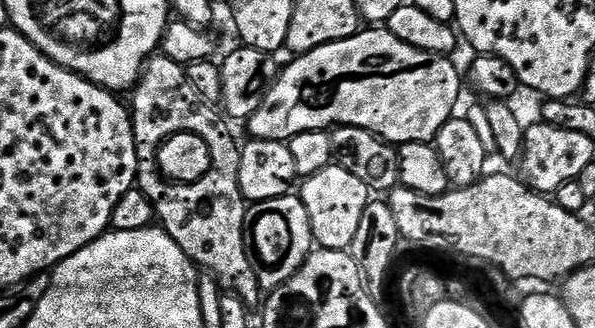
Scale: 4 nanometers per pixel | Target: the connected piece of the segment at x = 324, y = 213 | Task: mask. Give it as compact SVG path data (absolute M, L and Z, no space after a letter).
M337 165L318 169L318 173L307 176L299 187L298 194L310 217L315 246L325 251L348 251L358 233L362 213L366 213L366 205L370 202L368 187L361 178L354 177L349 169Z

